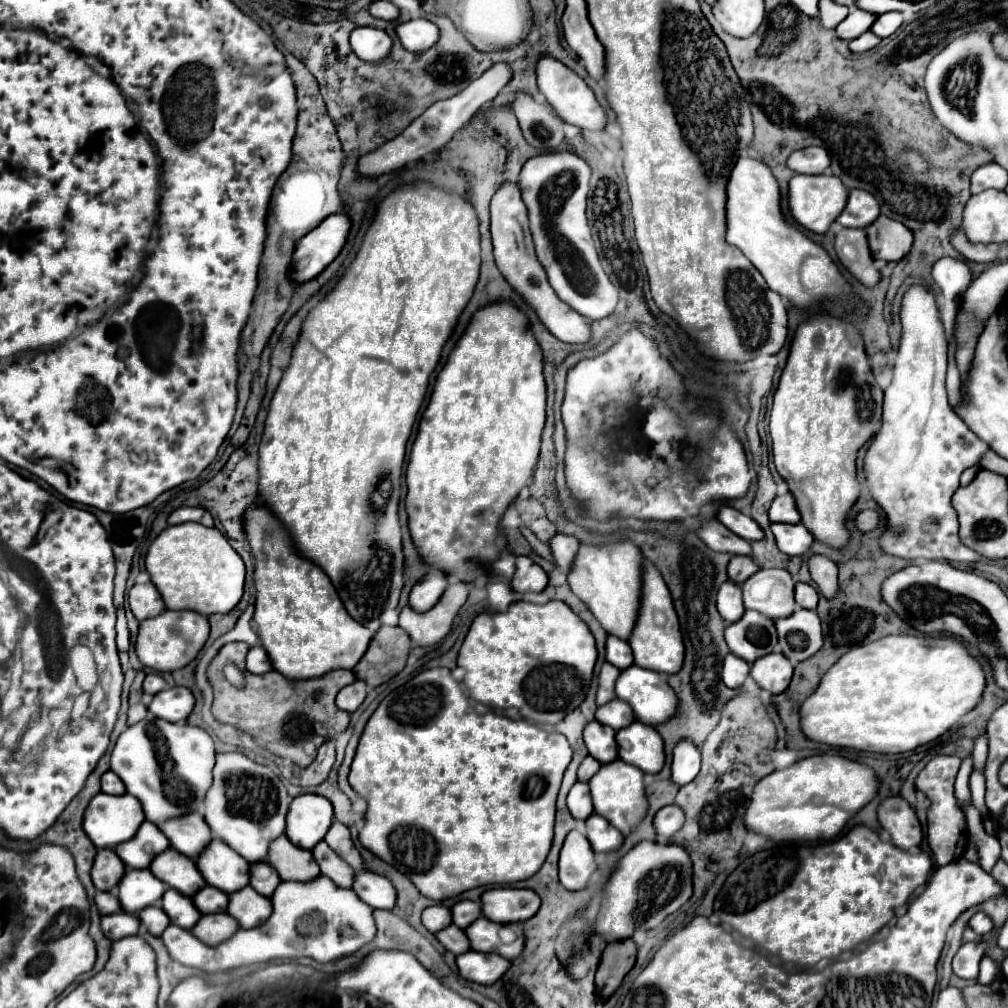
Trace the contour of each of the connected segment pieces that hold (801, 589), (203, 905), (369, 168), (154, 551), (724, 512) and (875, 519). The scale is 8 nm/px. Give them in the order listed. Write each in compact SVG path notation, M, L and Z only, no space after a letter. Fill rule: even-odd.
M797 583L795 585L795 601L803 609L815 609L817 607L817 591L815 587L807 583Z
M203 887L197 895L193 895L193 903L201 913L221 913L227 909L229 897L215 887Z
M507 63L491 65L479 79L475 79L459 95L445 99L445 101L437 101L421 117L417 117L401 135L397 135L389 143L383 143L381 147L377 147L377 151L369 151L369 153L365 153L365 157L359 157L357 159L357 173L361 177L381 177L385 173L397 171L409 163L419 161L421 157L425 157L431 151L441 149L457 133L457 129L461 129L471 119L473 113L477 113L485 103L489 103L497 97L497 93L511 81L511 77L513 77L513 71ZM373 153L379 153L379 155L373 155Z
M199 523L167 527L151 543L145 555L145 567L167 609L197 609L201 615L229 613L243 595L243 559L215 527L209 529Z
M721 505L717 509L717 521L721 521L729 531L733 531L735 535L743 537L743 539L763 539L763 531L761 527L747 515L743 515L741 511L737 511L735 507L729 505Z
M861 511L857 513L857 529L871 531L879 525L879 515L875 511Z

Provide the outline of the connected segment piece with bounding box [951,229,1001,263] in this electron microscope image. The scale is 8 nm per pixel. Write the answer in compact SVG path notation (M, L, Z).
M955 231L953 233L953 245L955 249L969 261L977 261L977 263L991 263L995 259L999 259L1001 255L1001 245L973 245L965 239L963 231Z

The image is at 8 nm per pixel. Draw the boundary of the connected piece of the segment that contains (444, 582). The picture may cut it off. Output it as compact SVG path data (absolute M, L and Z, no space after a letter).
M431 571L423 577L423 581L417 581L409 595L409 605L415 611L429 611L437 599L443 595L445 587L449 585L449 575L443 571Z

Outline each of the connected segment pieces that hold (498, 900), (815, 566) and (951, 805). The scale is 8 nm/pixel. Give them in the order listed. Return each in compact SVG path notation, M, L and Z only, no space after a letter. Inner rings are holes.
M489 889L481 897L483 915L495 923L515 923L531 919L541 899L531 889Z
M811 555L809 561L809 573L819 591L831 599L837 593L837 565L831 563L825 555Z
M955 755L933 757L915 779L917 789L923 791L931 799L931 807L927 809L927 841L929 841L929 847L933 851L937 865L947 865L951 861L958 861L962 858L969 839L966 819L963 817L963 811L961 811L961 807L955 799L955 793L953 793L953 783L955 783L959 763L961 763L961 759ZM953 835L957 835L955 847L953 847Z

